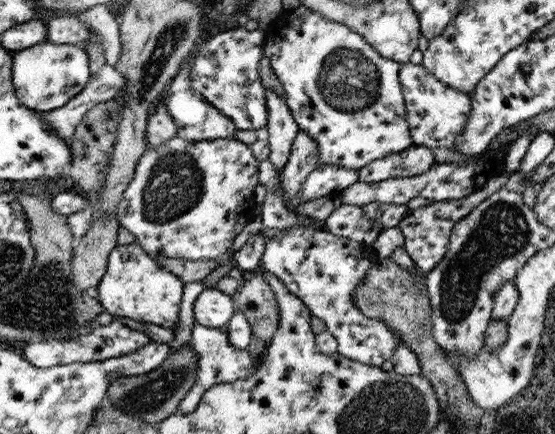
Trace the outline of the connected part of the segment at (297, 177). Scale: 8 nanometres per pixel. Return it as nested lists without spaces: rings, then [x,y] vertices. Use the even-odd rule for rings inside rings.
[[[296,129],[295,139],[282,172],[284,196],[294,198],[307,177],[318,167],[317,143],[304,131]]]

